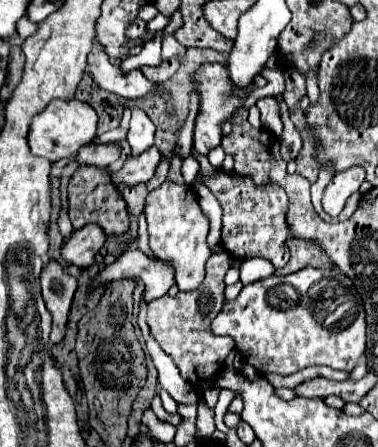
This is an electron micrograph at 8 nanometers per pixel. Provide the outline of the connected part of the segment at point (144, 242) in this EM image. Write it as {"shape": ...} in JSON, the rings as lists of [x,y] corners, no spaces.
{"shape":[[[142,213],[140,217],[138,217],[139,220],[139,229],[138,229],[138,239],[137,239],[137,245],[146,253],[146,255],[150,255],[152,259],[156,259],[154,257],[154,253],[152,253],[152,249],[150,249],[150,245],[148,245],[148,231],[147,231],[147,222],[145,218],[145,214]]]}

